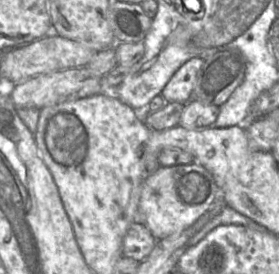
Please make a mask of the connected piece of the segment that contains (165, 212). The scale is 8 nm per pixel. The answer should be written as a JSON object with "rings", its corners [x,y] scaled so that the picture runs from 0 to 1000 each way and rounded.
{"rings":[[[706,591],[570,609],[505,675],[498,777],[559,876],[595,869],[695,818],[785,712],[760,635]]]}

